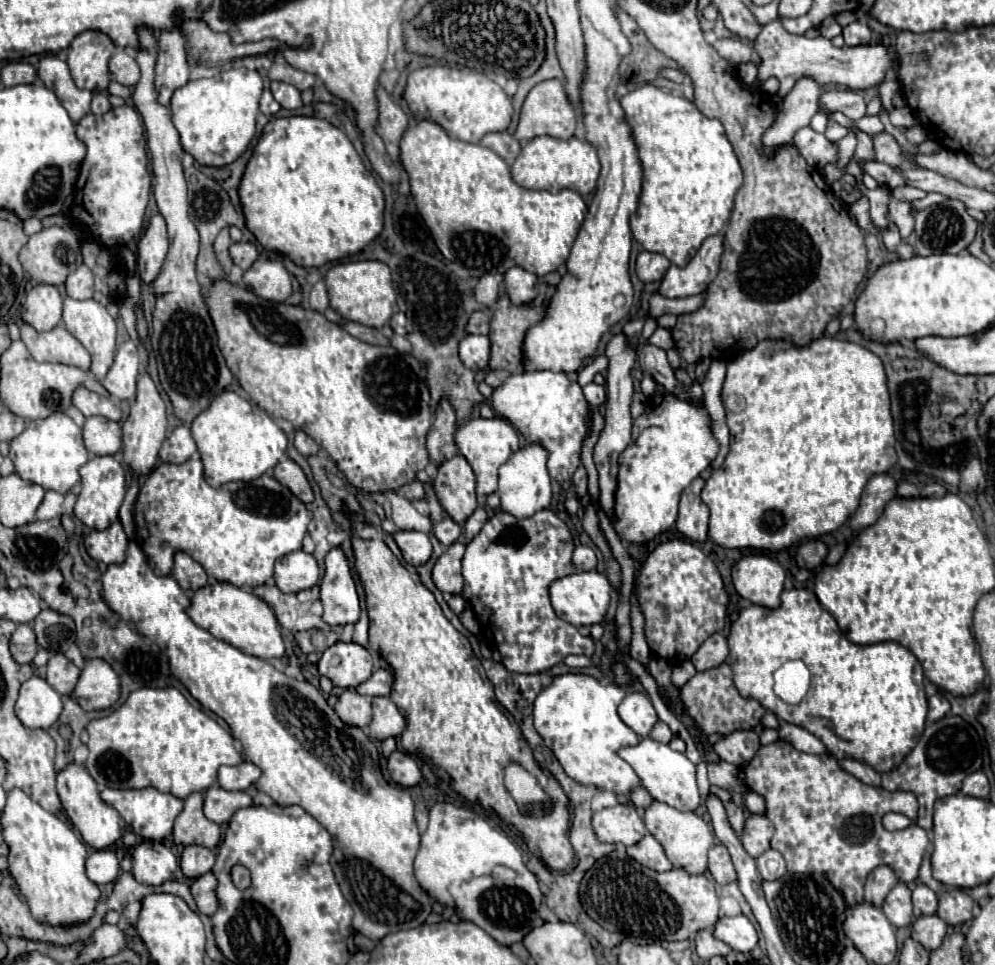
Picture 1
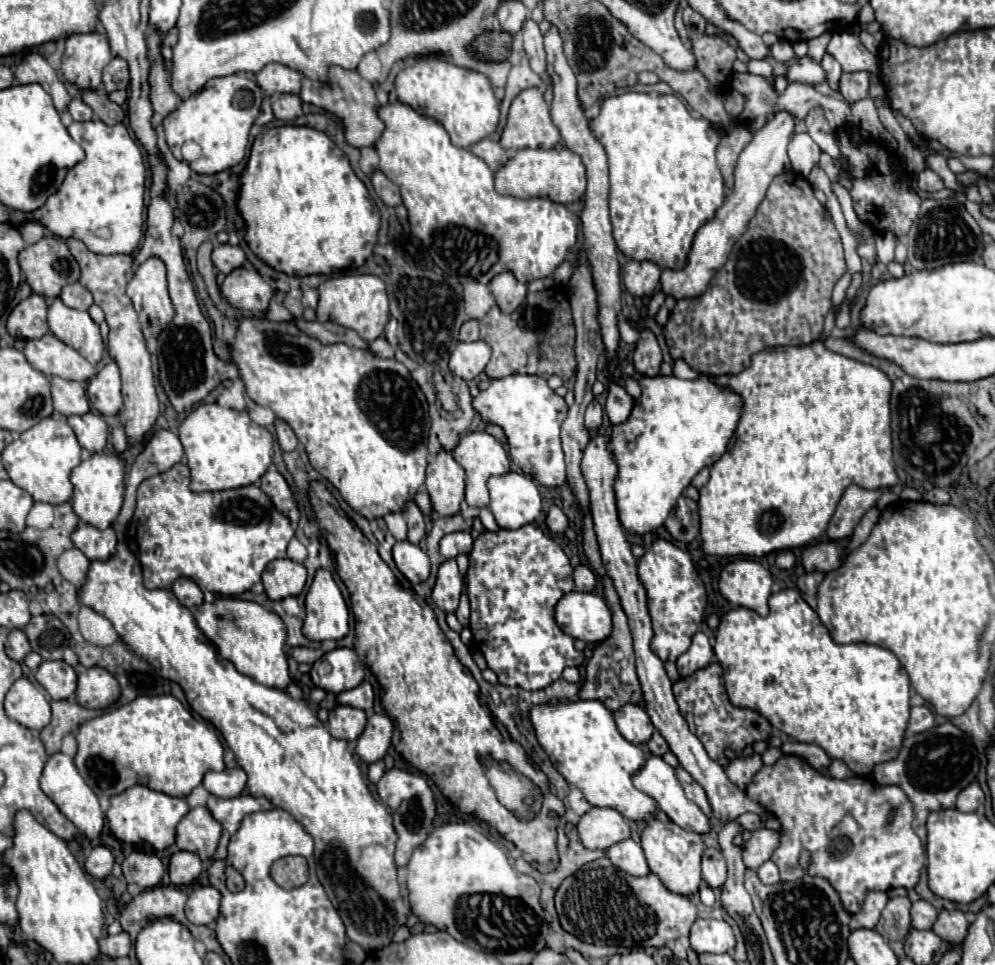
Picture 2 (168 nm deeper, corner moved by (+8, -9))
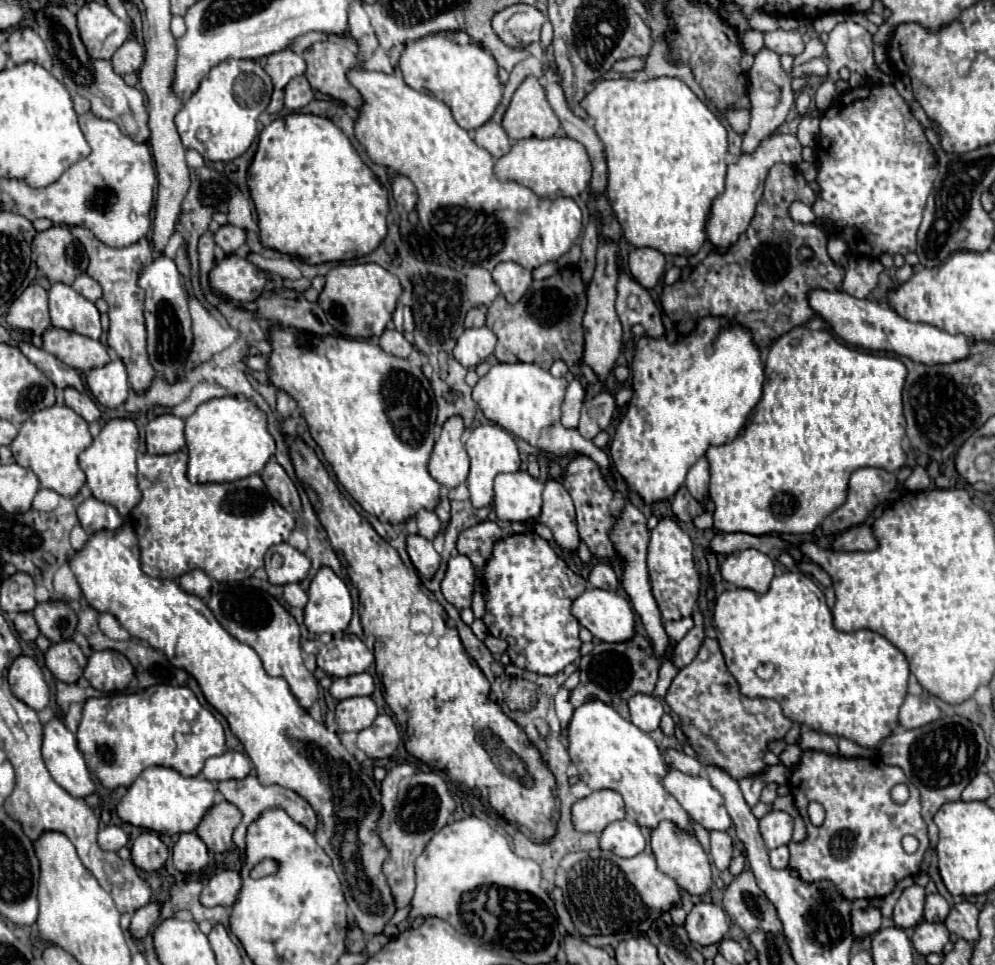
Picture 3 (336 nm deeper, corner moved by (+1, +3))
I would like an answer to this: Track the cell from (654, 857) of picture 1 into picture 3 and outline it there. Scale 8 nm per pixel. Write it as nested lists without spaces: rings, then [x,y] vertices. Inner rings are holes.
[[[618,820],[608,824],[600,834],[600,848],[602,850],[610,850],[616,856],[622,858],[632,858],[636,854],[640,854],[646,846],[646,840],[640,832],[640,826],[630,822],[630,820]]]

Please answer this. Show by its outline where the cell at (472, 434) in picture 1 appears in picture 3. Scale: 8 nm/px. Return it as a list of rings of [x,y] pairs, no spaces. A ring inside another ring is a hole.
[[[486,424],[486,426],[474,428],[470,438],[466,440],[466,450],[468,450],[468,456],[470,456],[470,472],[468,472],[470,502],[474,504],[474,508],[484,508],[484,506],[492,504],[492,500],[494,500],[492,482],[494,482],[496,474],[520,470],[522,460],[520,460],[520,454],[518,454],[518,446],[516,446],[516,442],[514,442],[514,438],[510,436],[508,430],[504,430],[498,424]]]

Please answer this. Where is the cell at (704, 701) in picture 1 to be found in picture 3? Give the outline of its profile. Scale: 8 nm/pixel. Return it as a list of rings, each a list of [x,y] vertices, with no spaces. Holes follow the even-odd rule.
[[[704,638],[696,658],[678,670],[672,680],[666,704],[678,714],[682,732],[696,752],[696,760],[702,766],[718,766],[728,772],[734,780],[754,778],[764,772],[764,754],[772,740],[782,740],[784,730],[792,728],[792,720],[786,718],[776,700],[768,698],[746,698],[728,672],[718,640]]]

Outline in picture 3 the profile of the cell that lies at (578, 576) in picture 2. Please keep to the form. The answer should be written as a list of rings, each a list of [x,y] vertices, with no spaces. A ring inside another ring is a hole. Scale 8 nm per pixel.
[[[600,562],[600,564],[596,564],[596,566],[592,568],[588,582],[590,582],[594,588],[612,590],[612,592],[614,592],[614,590],[618,590],[618,586],[620,586],[616,572],[614,572],[608,564],[602,564],[602,562]]]

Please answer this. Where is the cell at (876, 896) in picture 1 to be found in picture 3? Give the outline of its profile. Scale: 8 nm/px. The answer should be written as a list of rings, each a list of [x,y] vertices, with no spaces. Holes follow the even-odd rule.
[[[872,900],[872,906],[866,908],[864,912],[852,912],[850,914],[854,938],[864,940],[866,936],[872,936],[880,930],[880,922],[882,922],[880,906],[882,906],[882,900]]]

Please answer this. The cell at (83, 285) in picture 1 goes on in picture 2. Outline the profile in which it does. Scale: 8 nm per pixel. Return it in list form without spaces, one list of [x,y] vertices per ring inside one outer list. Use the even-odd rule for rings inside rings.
[[[79,282],[67,284],[59,296],[65,306],[75,308],[75,310],[87,310],[93,304],[93,296],[87,288],[83,288]]]

